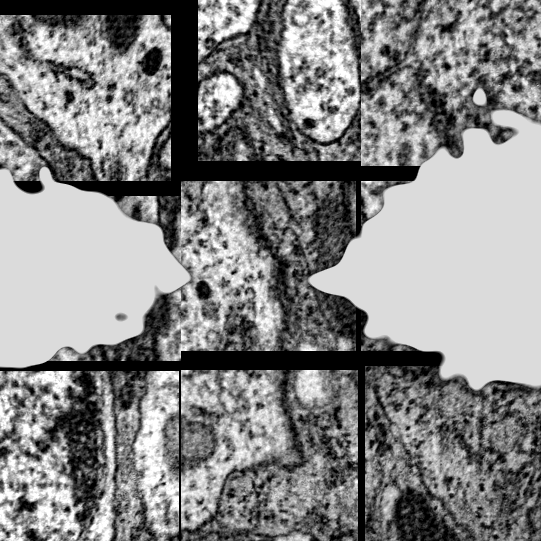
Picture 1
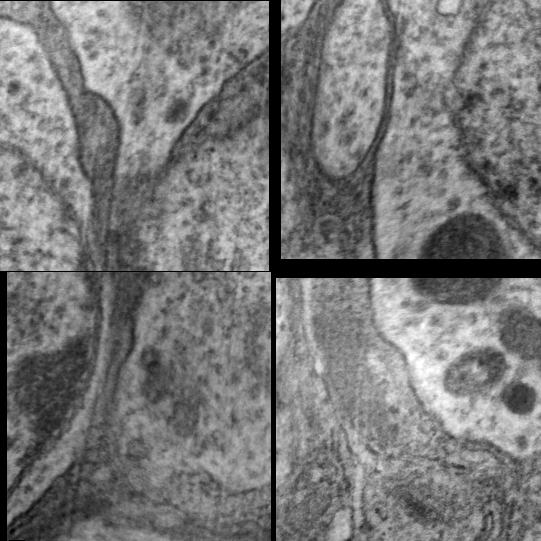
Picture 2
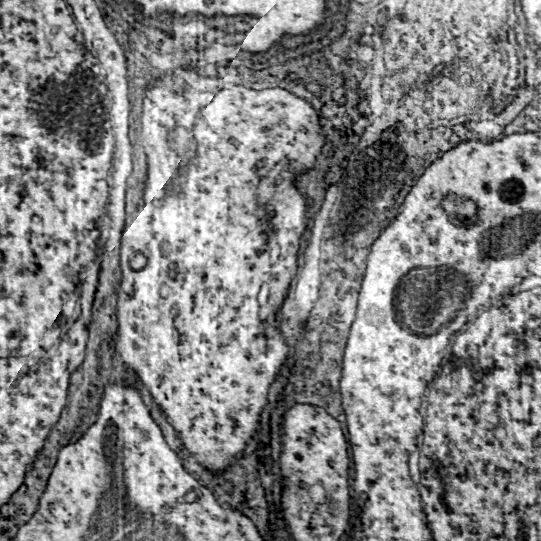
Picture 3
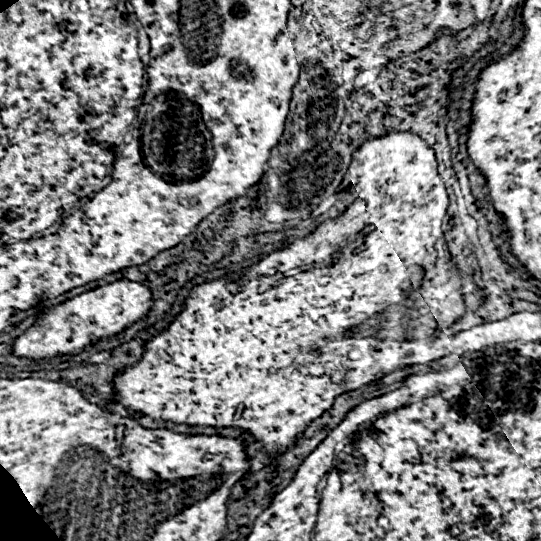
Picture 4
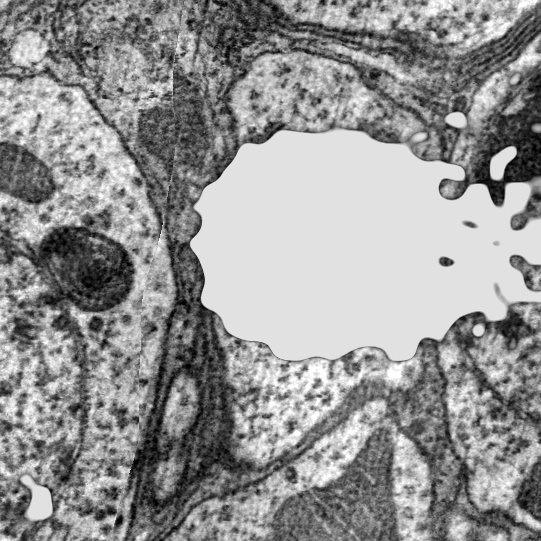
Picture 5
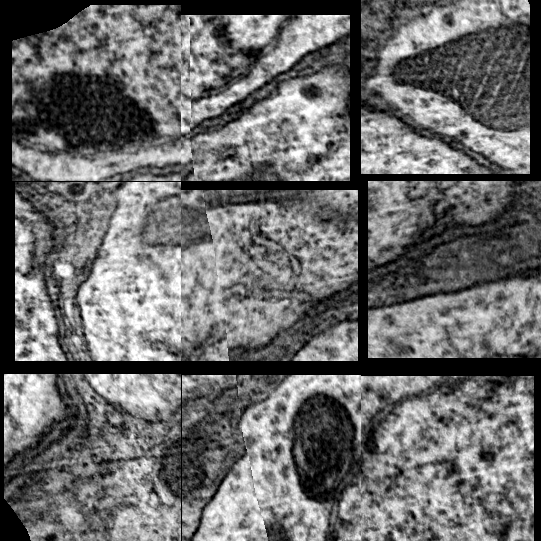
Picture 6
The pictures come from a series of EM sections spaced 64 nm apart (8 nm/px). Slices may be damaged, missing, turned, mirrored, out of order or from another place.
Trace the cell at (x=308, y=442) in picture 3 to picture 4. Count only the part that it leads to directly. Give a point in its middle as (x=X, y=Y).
(x=98, y=313)

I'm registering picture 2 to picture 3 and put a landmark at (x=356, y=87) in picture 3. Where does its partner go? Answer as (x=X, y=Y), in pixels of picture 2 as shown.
(x=338, y=496)

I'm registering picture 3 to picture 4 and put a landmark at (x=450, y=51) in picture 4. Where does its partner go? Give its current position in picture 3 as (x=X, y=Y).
(x=365, y=44)

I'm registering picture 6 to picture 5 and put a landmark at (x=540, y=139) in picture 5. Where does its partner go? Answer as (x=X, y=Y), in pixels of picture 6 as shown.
(x=74, y=98)

